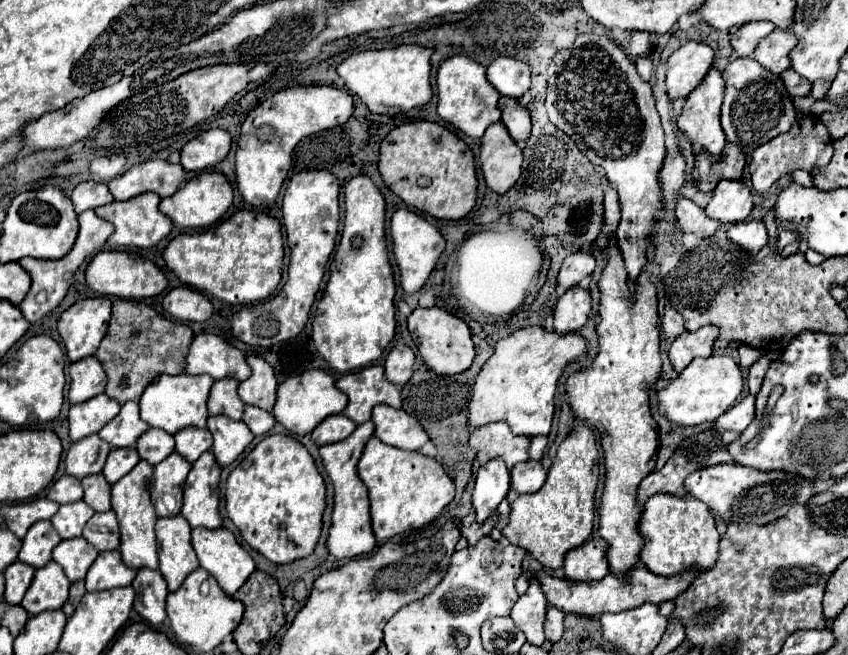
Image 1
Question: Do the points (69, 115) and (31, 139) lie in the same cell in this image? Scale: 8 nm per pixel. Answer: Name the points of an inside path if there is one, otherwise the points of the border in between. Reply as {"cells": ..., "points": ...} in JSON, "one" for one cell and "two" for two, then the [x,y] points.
{"cells":"one","points":[[50,132]]}

